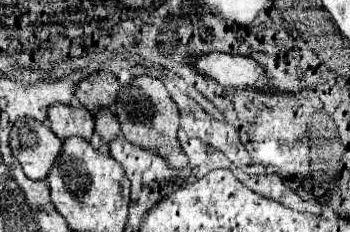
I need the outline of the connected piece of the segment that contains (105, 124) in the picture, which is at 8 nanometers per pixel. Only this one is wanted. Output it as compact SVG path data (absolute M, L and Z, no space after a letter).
M99 109L95 113L95 133L101 137L103 145L109 145L115 137L121 135L119 121L115 119L115 115L109 109Z

